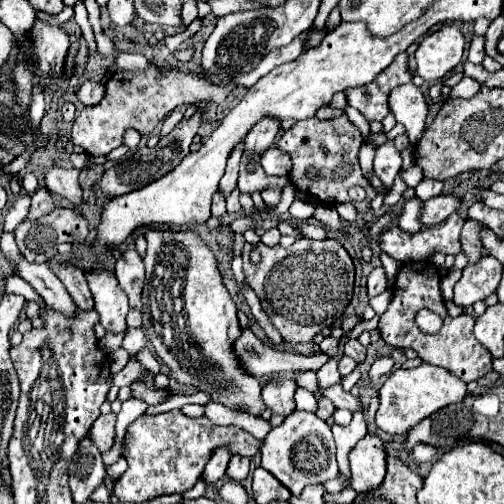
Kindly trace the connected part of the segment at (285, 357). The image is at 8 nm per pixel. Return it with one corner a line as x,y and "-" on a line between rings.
244,328
240,338
234,342
234,354
250,376
258,378
264,374
274,372
294,372
294,370
318,370
328,362
326,354
314,354
314,356
300,356
290,354
282,350
274,350
266,344
262,344
250,328

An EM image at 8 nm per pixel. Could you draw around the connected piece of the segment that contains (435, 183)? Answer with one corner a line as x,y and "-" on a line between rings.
423,178
415,188
415,195
422,201
438,196
443,191
443,182
435,179

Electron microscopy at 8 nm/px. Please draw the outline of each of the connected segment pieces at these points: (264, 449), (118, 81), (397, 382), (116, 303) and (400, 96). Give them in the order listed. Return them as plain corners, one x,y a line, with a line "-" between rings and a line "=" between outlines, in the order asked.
296,410
292,412
292,416
286,416
280,426
268,432
260,446
260,454
262,454
260,466
274,474
294,496
298,496
302,488
308,484
320,484
338,476
332,428
314,412
=
150,66
146,72
122,72
118,70
106,82
106,96
96,106
86,106
72,126
72,140
82,146
88,154
106,156
110,150
122,144
122,134
128,128
136,128
140,134
150,134
160,120
164,120
174,108
182,104
196,104
202,100
212,100
216,104
226,100
230,88
212,86
204,76
180,74
180,72
158,72
=
420,364
418,368
398,368
394,370
384,386
380,388
380,406
376,412
376,426
388,434
406,434
412,424
418,424
424,416
434,414
436,410
460,402
466,396
466,382
462,382
452,372
440,366
=
100,270
86,274
90,292
96,302
96,312
100,324
106,332
126,332
126,314
128,314
128,296
118,286
118,280
112,272
=
414,82
396,86
390,92
390,110
396,116
396,122
406,126
406,134
410,138
410,144
418,144
418,140
424,134
424,120
428,114
428,104
424,98
424,92

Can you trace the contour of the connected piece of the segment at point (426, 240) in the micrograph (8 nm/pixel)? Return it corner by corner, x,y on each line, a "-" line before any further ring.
455,212
442,224
422,228
410,236
398,226
392,226
380,236
380,248
400,262
428,260
428,256
434,252
456,256
460,254
460,230
463,224
464,220

